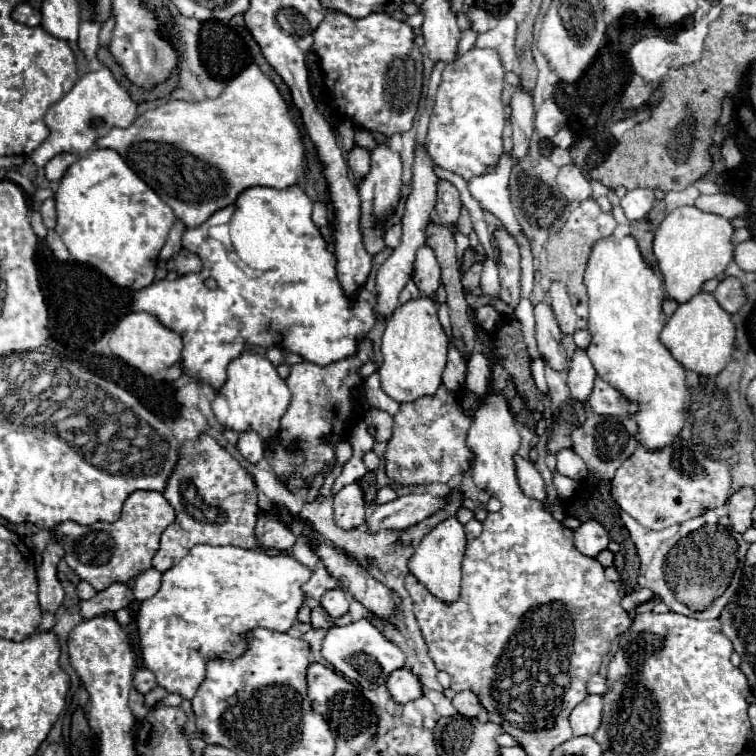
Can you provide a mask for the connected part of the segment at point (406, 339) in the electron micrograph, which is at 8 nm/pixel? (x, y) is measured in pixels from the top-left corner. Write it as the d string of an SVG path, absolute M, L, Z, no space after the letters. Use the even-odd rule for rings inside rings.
M427 297L411 299L399 305L387 319L381 353L381 387L391 399L407 403L423 395L433 395L441 385L441 373L447 363L447 335L437 319L437 305Z

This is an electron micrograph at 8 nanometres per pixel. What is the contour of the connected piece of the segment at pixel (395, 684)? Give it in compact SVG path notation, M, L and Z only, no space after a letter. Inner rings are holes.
M405 667L395 669L387 677L387 689L389 689L389 693L393 695L393 699L397 703L409 703L409 701L419 699L423 695L419 679Z

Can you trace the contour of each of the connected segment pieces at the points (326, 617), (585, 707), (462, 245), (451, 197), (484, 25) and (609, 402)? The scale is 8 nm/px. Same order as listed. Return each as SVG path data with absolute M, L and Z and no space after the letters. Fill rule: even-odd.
M317 605L311 609L311 625L321 627L321 629L329 629L329 627L333 627L333 619L321 605Z
M587 695L569 715L573 735L593 735L601 723L603 699L599 695Z
M453 225L453 235L455 235L455 243L457 243L457 265L461 267L461 263L463 263L463 253L465 253L467 247L469 247L469 239L457 231L457 225Z
M439 179L437 181L437 217L441 225L453 225L459 219L459 209L461 209L461 199L459 199L459 191L455 189L453 183Z
M471 5L467 9L467 19L471 19L471 29L473 31L477 31L477 33L479 31L489 31L489 15L483 9Z
M601 377L595 379L587 405L597 415L631 415L631 413L635 413L635 405L627 405L627 401L623 401L623 397L619 397L619 391L613 389Z

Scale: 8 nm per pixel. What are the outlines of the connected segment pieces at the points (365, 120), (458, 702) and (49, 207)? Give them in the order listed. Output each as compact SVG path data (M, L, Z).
M327 11L313 31L323 83L331 91L333 107L353 125L383 133L405 133L413 125L423 87L423 53L415 45L413 29L387 13L353 19L343 11Z
M461 691L461 693L457 693L455 697L453 697L453 707L463 715L463 717L477 717L477 713L479 713L479 709L481 709L481 703L479 703L479 699L477 699L477 695L475 693L471 693L471 691Z
M45 199L41 203L41 209L39 209L41 217L43 217L43 223L47 229L53 229L55 227L55 201L53 199Z

